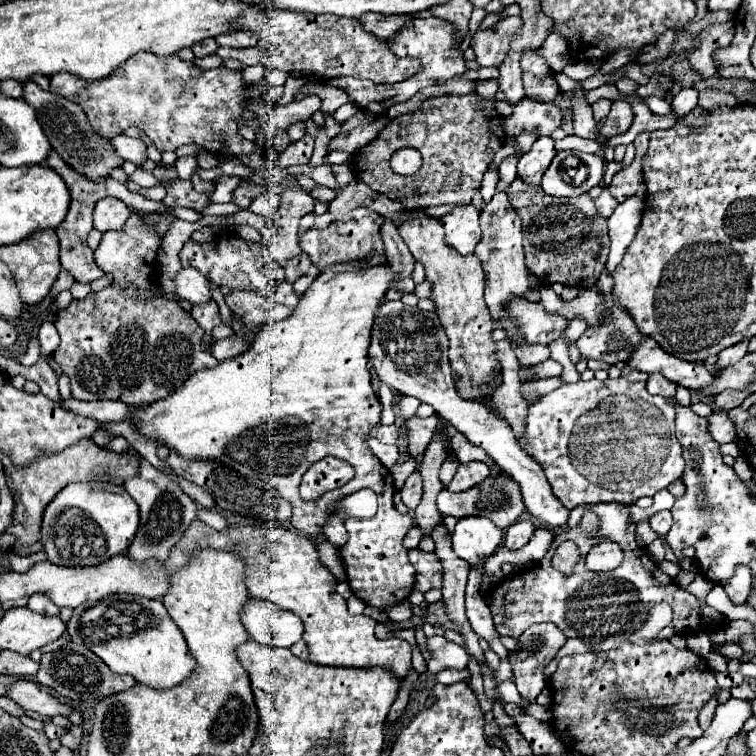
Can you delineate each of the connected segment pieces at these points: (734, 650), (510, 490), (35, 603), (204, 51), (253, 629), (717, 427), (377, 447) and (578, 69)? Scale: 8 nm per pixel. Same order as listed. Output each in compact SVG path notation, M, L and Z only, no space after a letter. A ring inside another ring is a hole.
M723 644L721 650L717 650L719 654L727 656L727 658L737 658L737 660L743 660L743 648L739 644Z
M499 474L495 478L489 476L489 478L485 478L485 482L479 482L477 486L457 492L457 494L443 488L437 496L437 508L443 516L455 516L455 518L485 516L491 522L495 522L495 526L501 530L507 530L525 512L525 504L521 500L521 486L517 486L517 482L505 474Z
M33 594L27 604L31 610L37 610L39 614L59 614L59 606L55 606L45 594Z
M205 38L205 40L201 40L201 42L197 42L197 44L191 46L191 50L193 50L193 54L195 54L197 58L209 56L209 54L213 54L217 48L219 48L219 46L217 46L217 42L215 42L213 38Z
M249 598L241 616L249 636L267 646L291 648L303 636L303 622L293 612L265 600Z
M713 408L713 414L709 416L709 432L713 434L713 438L719 442L719 444L725 444L725 442L735 442L735 424L729 420L727 412L717 412Z
M367 436L367 438L365 438L365 444L369 446L369 450L373 450L373 454L379 458L379 462L381 462L385 468L391 468L391 466L399 460L399 448L397 448L397 446L381 444L381 442L377 442L377 438L373 438L373 436Z
M569 62L563 69L563 73L575 81L583 81L599 70L598 65L589 62Z

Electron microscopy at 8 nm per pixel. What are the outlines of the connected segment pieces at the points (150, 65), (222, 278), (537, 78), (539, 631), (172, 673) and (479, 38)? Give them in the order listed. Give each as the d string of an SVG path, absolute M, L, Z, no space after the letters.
M135 54L115 74L93 82L65 72L53 74L51 92L79 104L93 130L103 138L113 138L135 126L151 138L159 152L177 150L183 144L197 144L209 152L239 156L255 148L255 142L243 140L237 130L245 102L241 78L241 72L227 70L225 66L199 70L193 62L181 60L177 54L167 58Z
M223 232L207 244L195 244L193 240L189 240L179 252L179 258L181 258L181 266L197 268L205 276L209 276L209 280L215 282L217 286L229 286L233 290L251 290L265 298L269 298L283 282L283 270L273 260L265 244L245 242L233 236L231 232Z
M537 50L521 52L521 70L525 84L525 98L537 102L553 102L559 96L559 84L547 60Z
M533 624L517 640L519 640L519 650L509 652L509 664L513 668L513 682L519 690L519 694L523 698L527 698L529 702L533 702L535 696L547 686L543 668L545 668L545 664L549 664L555 658L557 650L565 644L565 634L553 624Z
M109 594L95 604L83 604L73 610L69 636L83 642L117 674L129 674L137 682L153 688L181 684L195 668L181 630L169 618L161 600L149 600L133 594Z
M503 18L495 26L475 32L471 40L475 60L481 66L499 68L501 62L507 58L511 42L519 30L521 30L521 18Z

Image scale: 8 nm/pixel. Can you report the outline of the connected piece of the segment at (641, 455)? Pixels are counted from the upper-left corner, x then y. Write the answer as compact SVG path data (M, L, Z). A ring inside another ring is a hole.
M591 380L577 384L563 384L557 390L541 396L529 404L525 418L525 432L517 438L519 446L533 456L543 468L553 494L565 508L597 502L633 504L641 496L653 496L667 488L673 480L683 476L685 460L683 448L675 438L675 408L663 396L653 396L645 390L645 382Z

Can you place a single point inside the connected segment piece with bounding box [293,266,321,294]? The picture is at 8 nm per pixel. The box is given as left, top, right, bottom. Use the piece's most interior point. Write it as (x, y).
(302, 284)

